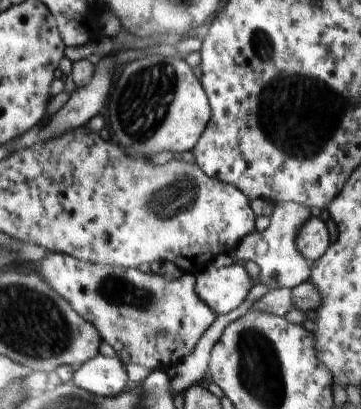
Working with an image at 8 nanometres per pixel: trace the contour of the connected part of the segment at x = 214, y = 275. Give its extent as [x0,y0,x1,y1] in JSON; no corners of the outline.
[196,265,252,315]

